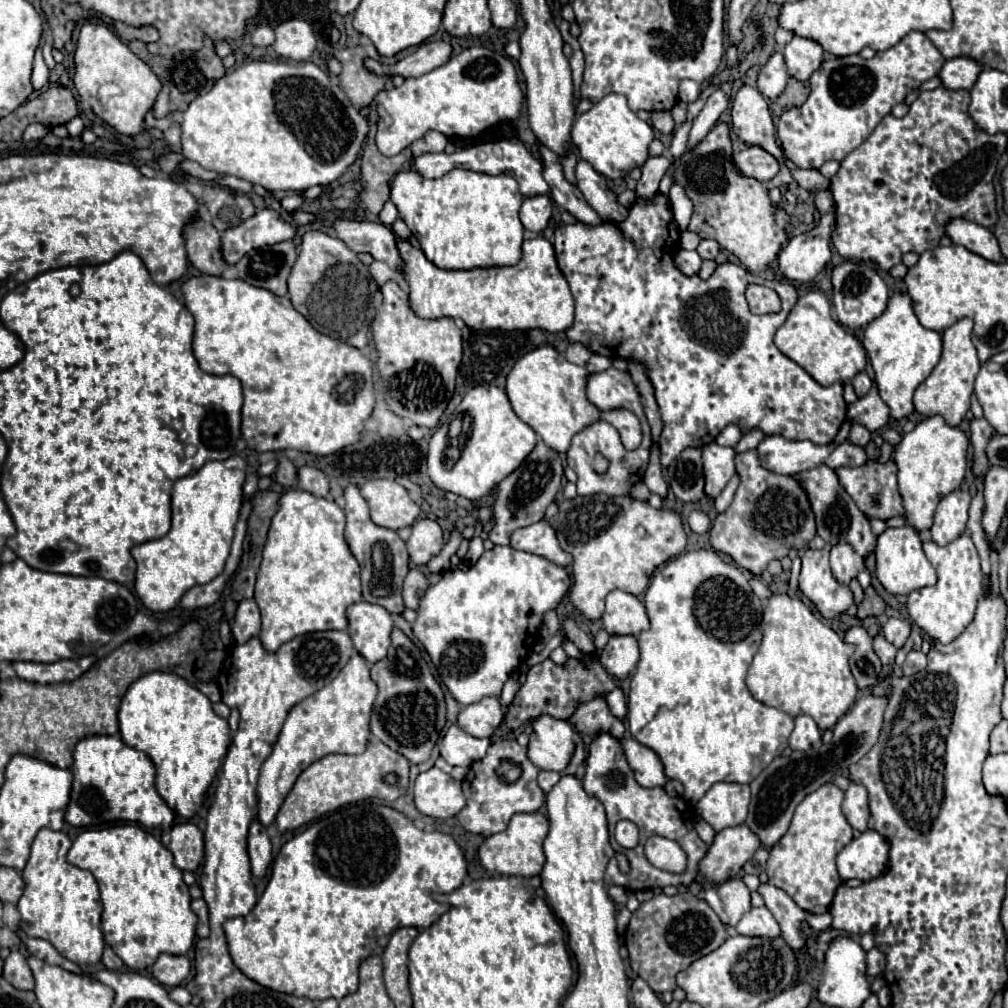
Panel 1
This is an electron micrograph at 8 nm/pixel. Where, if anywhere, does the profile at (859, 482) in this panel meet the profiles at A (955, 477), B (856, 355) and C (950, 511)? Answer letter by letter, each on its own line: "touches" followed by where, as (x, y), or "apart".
A: touches (898, 487)
B: apart
C: apart

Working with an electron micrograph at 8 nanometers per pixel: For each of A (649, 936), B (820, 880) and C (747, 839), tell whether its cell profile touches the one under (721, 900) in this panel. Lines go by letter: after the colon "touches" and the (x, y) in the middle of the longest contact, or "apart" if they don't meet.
A: touches (713, 910)
B: apart
C: touches (726, 880)

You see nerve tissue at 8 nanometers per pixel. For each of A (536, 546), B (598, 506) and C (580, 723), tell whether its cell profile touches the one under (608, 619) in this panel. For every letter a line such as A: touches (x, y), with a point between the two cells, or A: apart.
A: apart
B: touches (620, 590)
C: apart

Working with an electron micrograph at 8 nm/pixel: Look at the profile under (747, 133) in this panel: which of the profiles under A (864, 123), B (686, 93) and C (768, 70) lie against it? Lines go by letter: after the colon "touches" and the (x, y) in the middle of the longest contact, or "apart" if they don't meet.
A: touches (778, 141)
B: apart
C: touches (762, 94)

